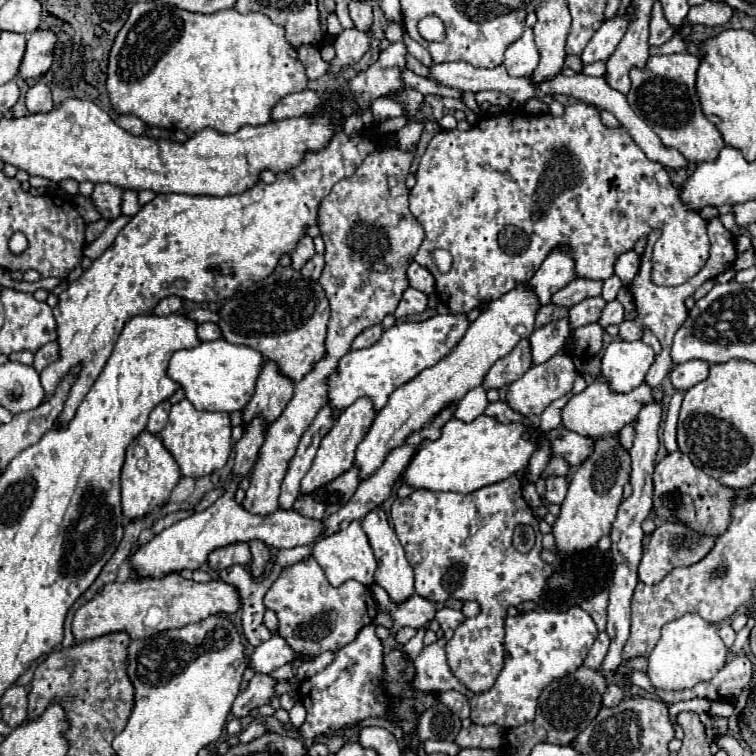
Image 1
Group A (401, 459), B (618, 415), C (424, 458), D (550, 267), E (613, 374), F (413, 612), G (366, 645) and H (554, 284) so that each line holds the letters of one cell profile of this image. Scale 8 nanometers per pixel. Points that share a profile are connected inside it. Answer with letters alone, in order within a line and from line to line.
A
B
C
D H
E
F
G

